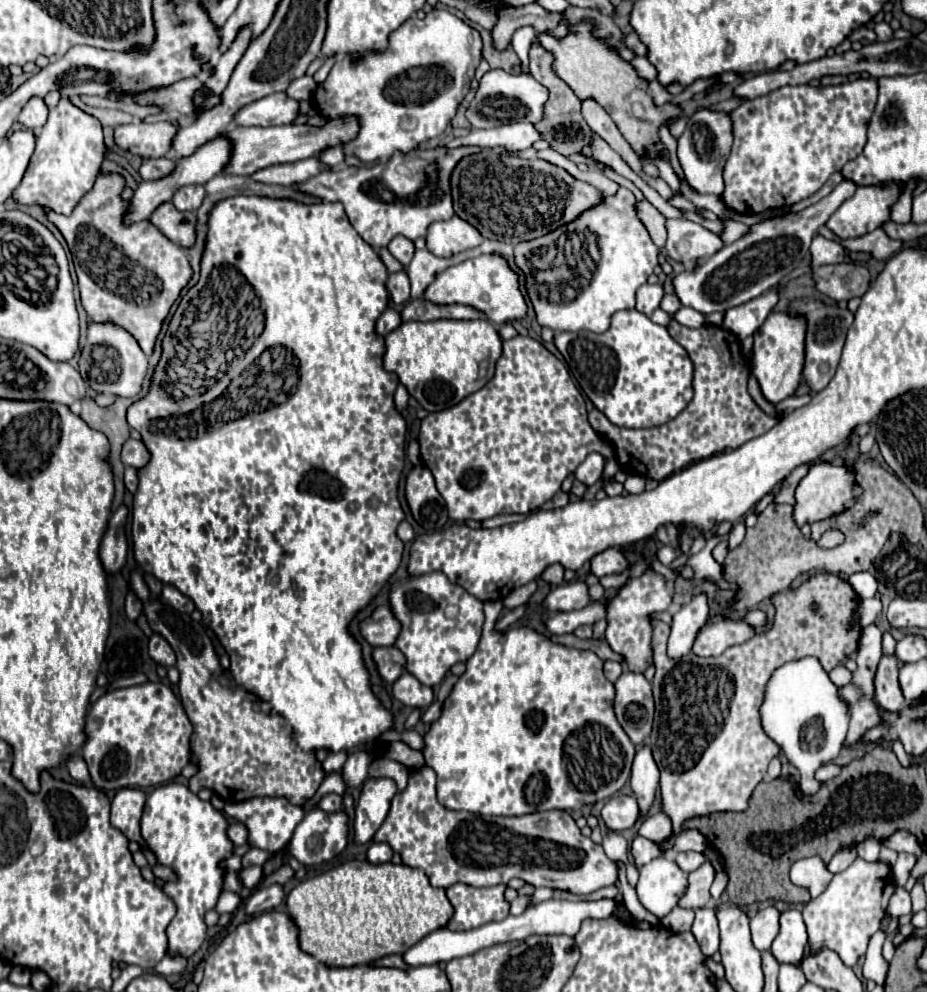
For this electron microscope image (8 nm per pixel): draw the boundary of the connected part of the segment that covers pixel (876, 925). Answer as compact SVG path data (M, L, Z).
M856 857L856 861L846 871L834 873L834 879L828 883L826 891L822 891L822 895L816 899L810 899L802 909L808 929L810 955L818 955L822 949L830 949L838 953L844 965L854 967L866 953L868 939L880 929L880 921L886 915L894 887L896 883L892 869L882 861L868 863Z

